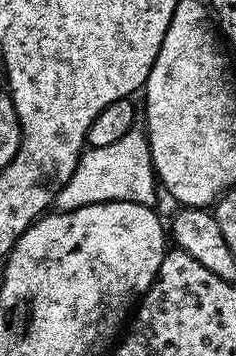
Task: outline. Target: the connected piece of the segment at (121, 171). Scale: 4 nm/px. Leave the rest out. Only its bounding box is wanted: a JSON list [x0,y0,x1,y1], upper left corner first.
[54,128,158,211]

